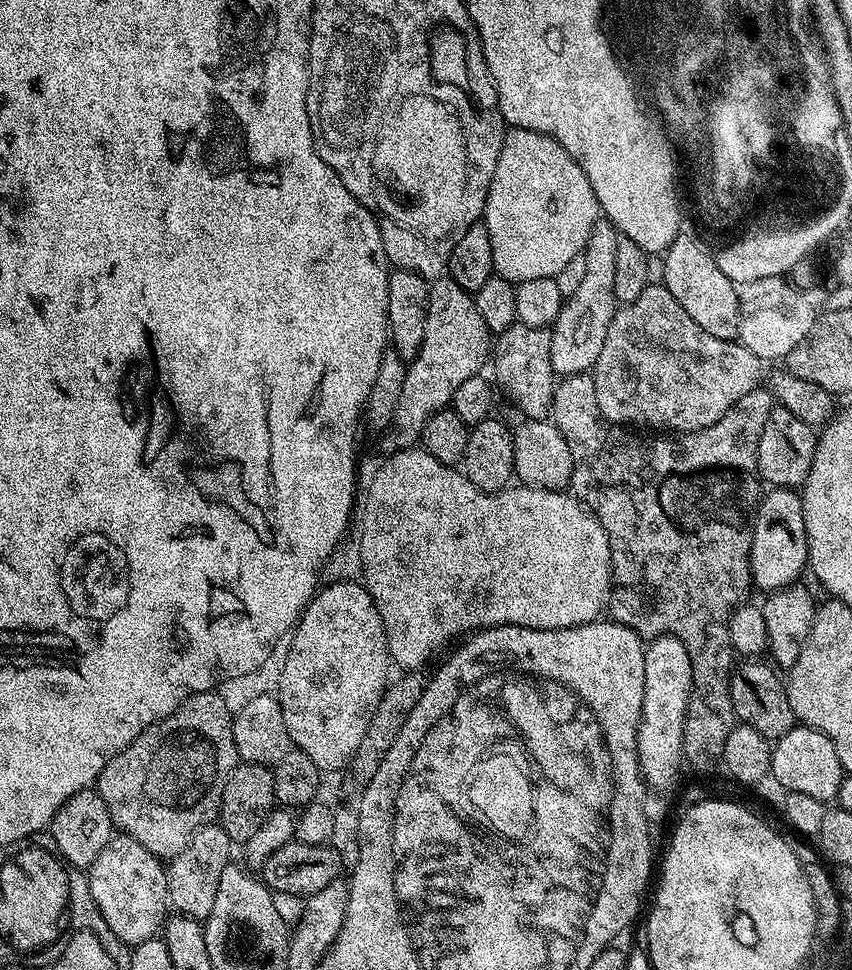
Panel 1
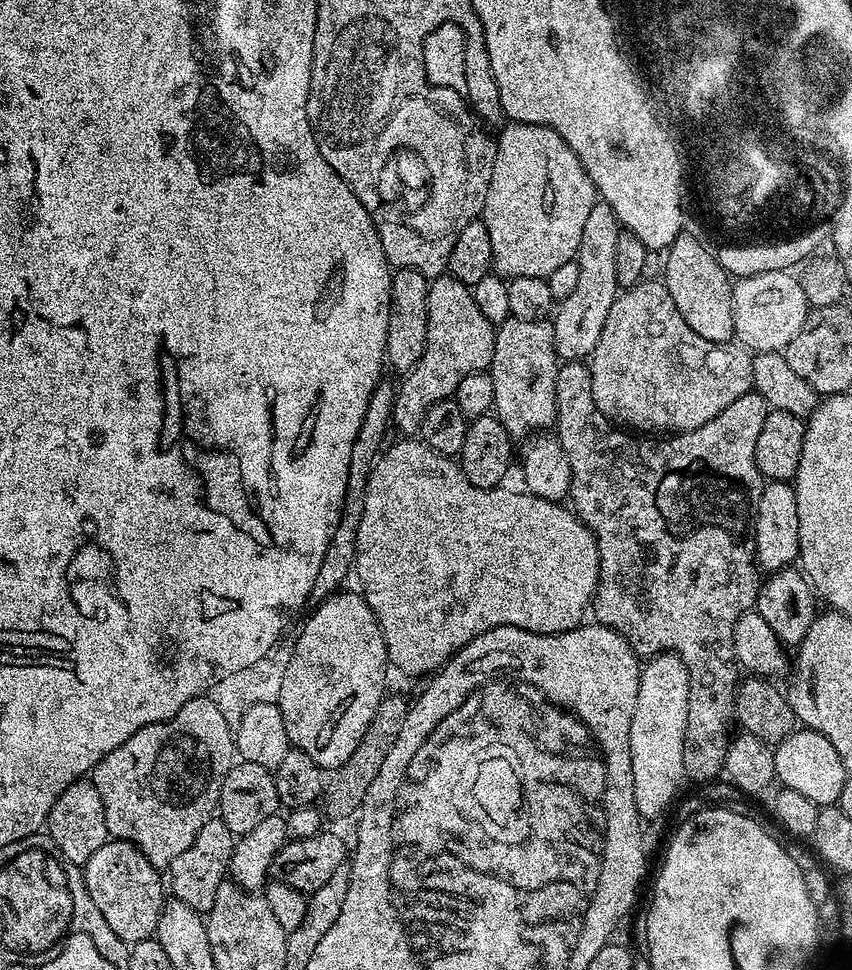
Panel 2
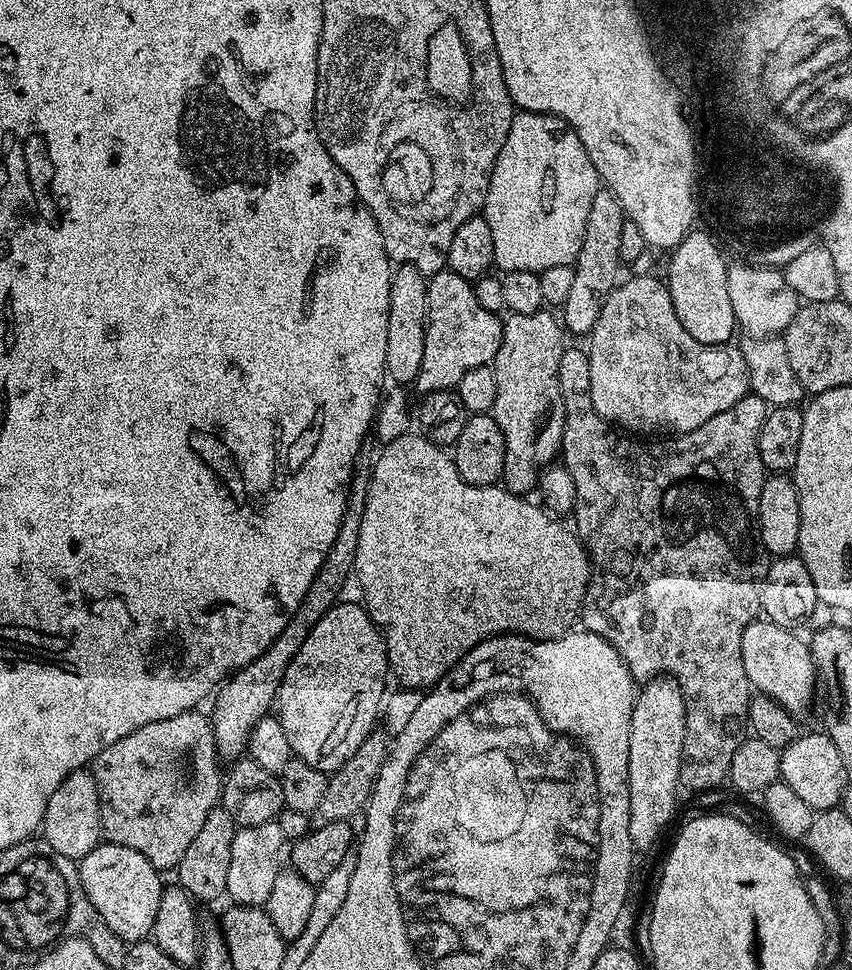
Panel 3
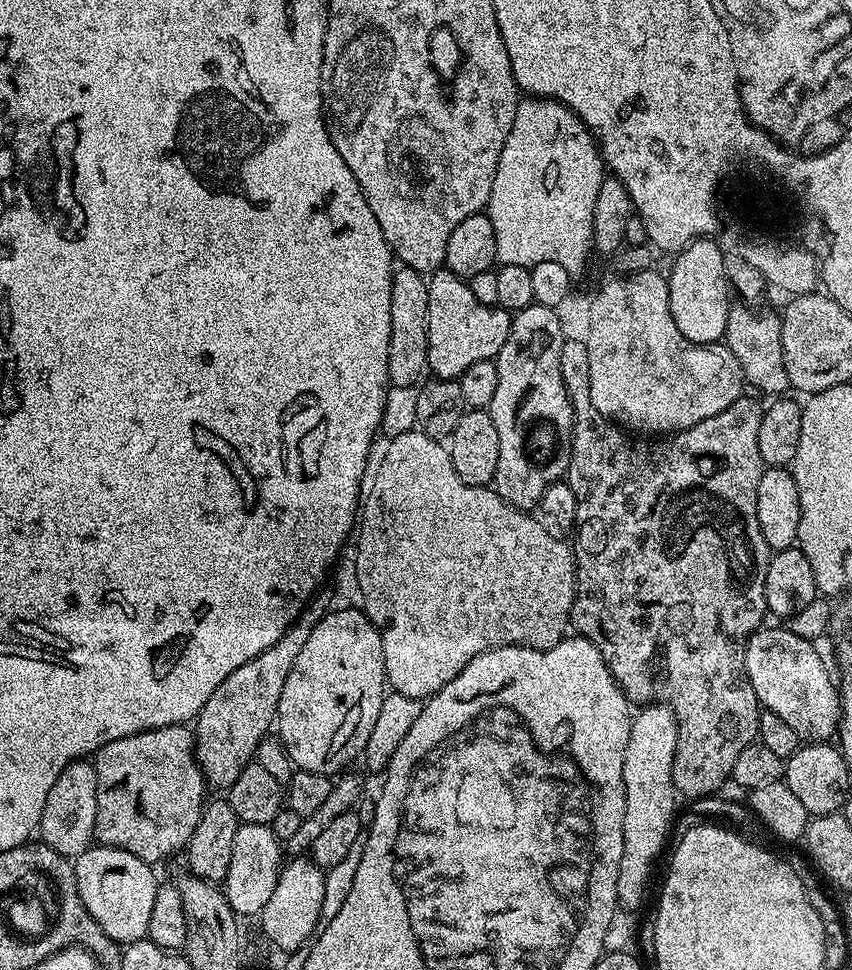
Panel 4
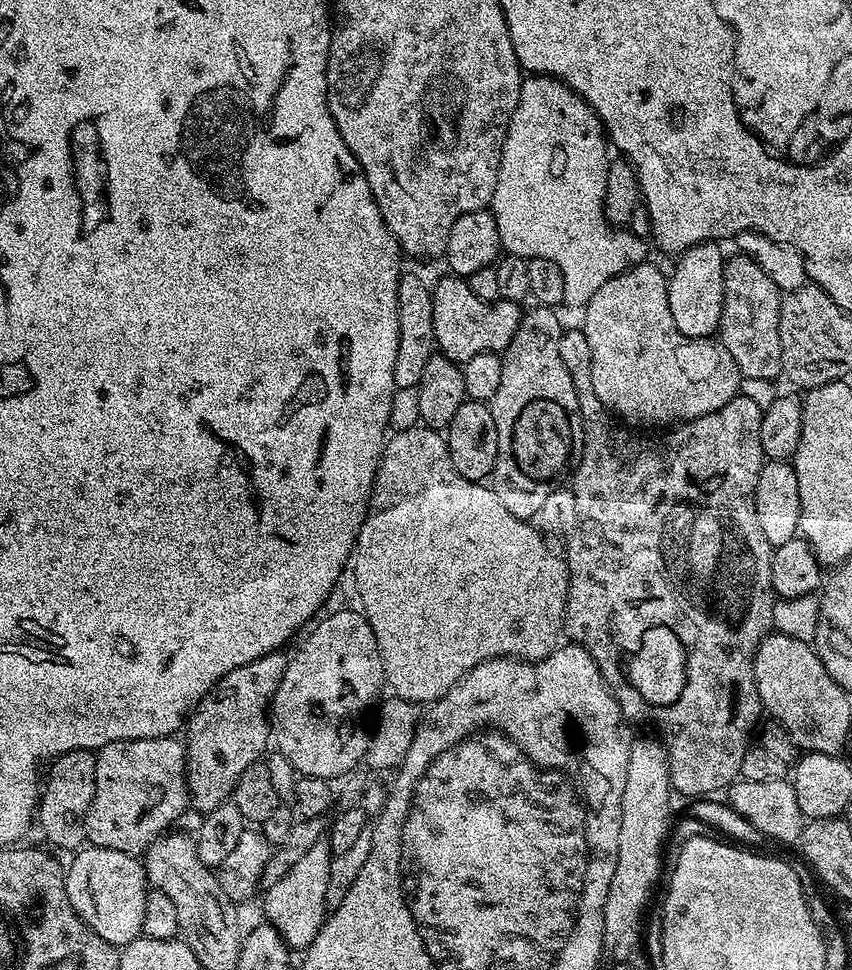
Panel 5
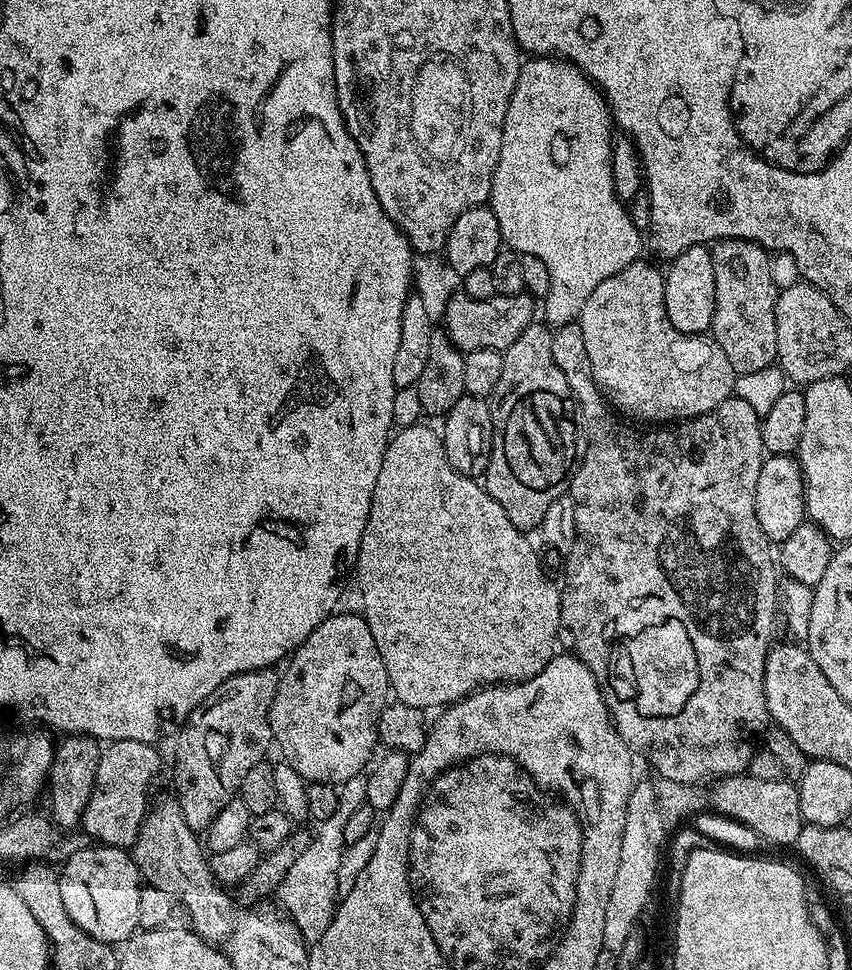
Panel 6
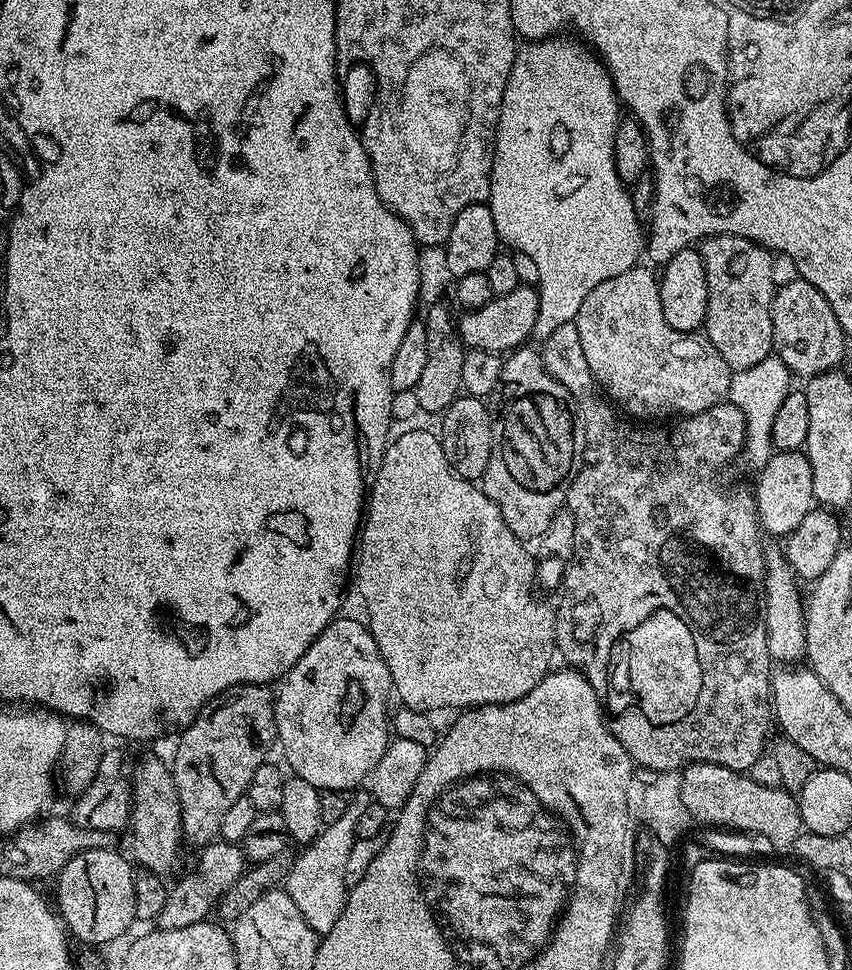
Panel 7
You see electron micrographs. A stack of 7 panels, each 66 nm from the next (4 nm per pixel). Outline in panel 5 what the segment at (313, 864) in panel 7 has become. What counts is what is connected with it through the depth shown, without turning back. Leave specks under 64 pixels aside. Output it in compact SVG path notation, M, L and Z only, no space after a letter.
M321 842L309 850L290 874L286 874L274 886L270 886L263 893L264 916L263 919L278 930L284 943L292 950L309 948L318 938L324 921L329 915L330 909L325 904L326 882L330 882L330 862L334 853L327 843Z

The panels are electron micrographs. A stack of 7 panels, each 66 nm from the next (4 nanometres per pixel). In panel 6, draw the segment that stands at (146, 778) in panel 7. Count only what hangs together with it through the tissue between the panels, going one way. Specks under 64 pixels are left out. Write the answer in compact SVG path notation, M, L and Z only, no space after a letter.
M169 799L149 811L140 827L140 837L130 849L132 861L147 887L162 890L179 907L181 904L188 911L187 923L191 931L197 932L207 944L223 945L236 929L237 905L212 873L209 861L204 856L201 837L187 825L178 800Z

